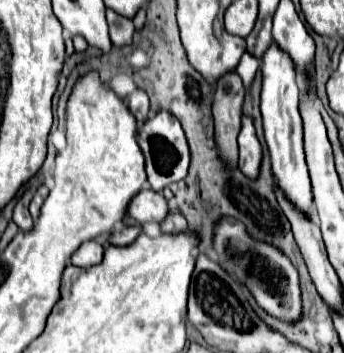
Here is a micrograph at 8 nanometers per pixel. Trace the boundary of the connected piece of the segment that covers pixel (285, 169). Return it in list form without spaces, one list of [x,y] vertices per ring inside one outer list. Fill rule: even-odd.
[[[275,43],[267,49],[263,55],[263,91],[261,91],[261,115],[263,115],[263,129],[265,129],[265,141],[269,145],[271,163],[273,163],[273,175],[277,181],[277,187],[287,193],[287,201],[295,205],[297,209],[303,209],[307,217],[311,217],[311,179],[307,173],[307,161],[305,161],[305,149],[303,149],[303,119],[299,113],[299,85],[293,61],[287,53],[283,53]]]

